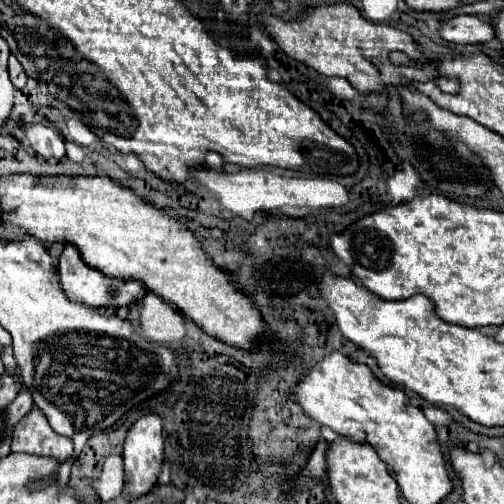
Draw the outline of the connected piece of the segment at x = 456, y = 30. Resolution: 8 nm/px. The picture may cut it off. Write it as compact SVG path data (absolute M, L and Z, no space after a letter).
M458 14L450 20L440 22L440 36L446 42L454 44L478 44L494 40L494 30L488 22L482 22L478 16Z

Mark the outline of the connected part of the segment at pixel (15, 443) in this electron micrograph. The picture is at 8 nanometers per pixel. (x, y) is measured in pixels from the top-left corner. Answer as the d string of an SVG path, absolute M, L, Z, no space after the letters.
M34 408L16 426L12 436L12 452L52 456L62 464L72 456L72 442L70 438L56 434L50 428L46 416L38 408Z

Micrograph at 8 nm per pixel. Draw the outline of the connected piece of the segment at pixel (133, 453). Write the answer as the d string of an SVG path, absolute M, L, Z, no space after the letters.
M156 414L142 416L128 432L124 444L124 492L128 496L144 496L156 484L164 464L164 440L162 440L162 420Z

